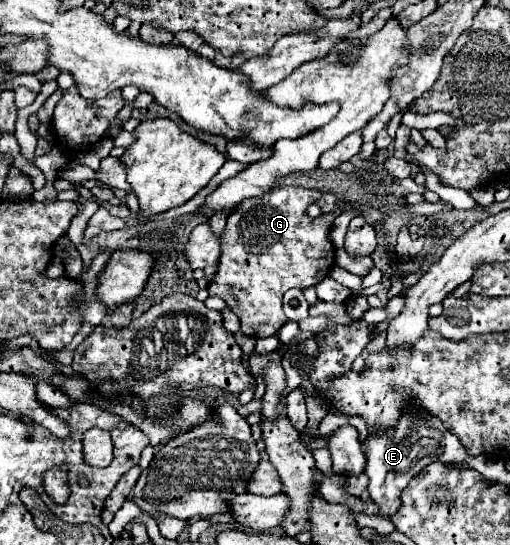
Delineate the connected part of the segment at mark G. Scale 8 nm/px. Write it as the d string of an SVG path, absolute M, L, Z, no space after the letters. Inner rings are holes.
M276 186L262 198L248 198L232 210L222 234L222 256L218 270L208 284L208 294L218 296L240 318L240 330L252 338L274 336L286 318L280 310L282 296L288 288L310 288L326 278L334 266L336 250L330 242L330 228L336 214L324 214L320 218L308 218L306 206L320 198L320 190L300 186Z

